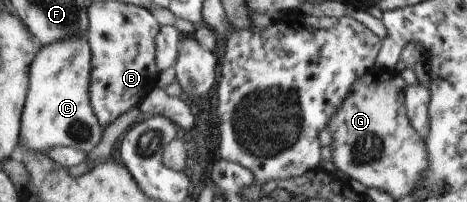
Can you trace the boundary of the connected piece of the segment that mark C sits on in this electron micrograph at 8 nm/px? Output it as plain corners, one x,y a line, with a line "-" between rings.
87,34
80,36
68,35
64,40
56,40
52,44
42,46
30,64
30,90
26,101
24,116
22,117
22,142
24,149
45,154
48,150
62,146
76,149
89,154
100,142
103,129
90,106
90,86
92,54

